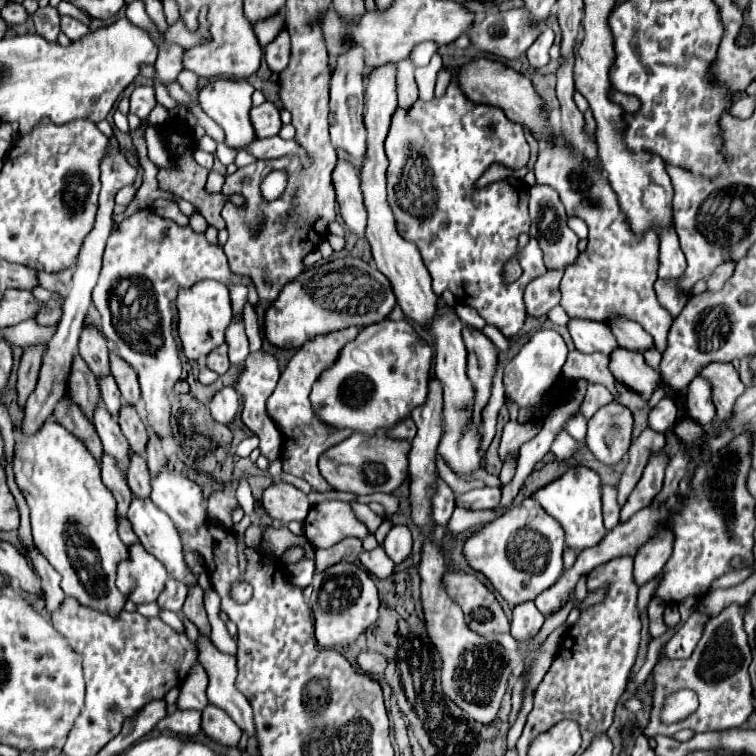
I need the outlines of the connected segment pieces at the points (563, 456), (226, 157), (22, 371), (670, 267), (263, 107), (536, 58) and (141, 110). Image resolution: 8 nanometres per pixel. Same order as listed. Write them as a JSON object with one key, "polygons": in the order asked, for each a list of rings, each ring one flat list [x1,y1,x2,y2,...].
{"polygons":[[[559,433,559,437,555,437,555,441,553,441,551,451,559,457,559,461,567,461,567,459,571,459,579,451,579,446,580,442,573,439,571,435]],[[221,143,221,145,217,147,217,157,219,157,219,161,221,161,223,165,231,165,231,163,235,161,235,157,237,157,237,149,227,147,225,143]],[[35,345,35,347,27,347,23,351,21,363,19,363,19,373,17,373,17,405,23,407,29,393,35,389,37,385,37,377,39,377,39,369,41,369,41,357,43,357,45,347,43,345]],[[675,227,671,229,663,229,663,233,659,233,659,277,667,279,667,277,681,277,687,263,685,263,685,255,679,247,679,239,675,233]],[[265,101,259,107,253,107,251,109,251,121,253,121,253,127,257,131,257,137,279,135,281,125,283,125,277,105,271,101]],[[543,27,537,41,531,45,531,49,527,49,527,59,529,59,531,67,539,69,549,63,549,47,551,45,553,45,553,31,549,27]],[[151,85,135,87,135,91,131,93,129,99,131,99,131,113,135,113,139,119,147,119,151,109,157,105,155,91]]]}

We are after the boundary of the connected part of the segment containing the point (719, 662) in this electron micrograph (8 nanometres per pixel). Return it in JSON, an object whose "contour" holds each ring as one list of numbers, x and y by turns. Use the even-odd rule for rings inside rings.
{"contour":[[729,605,717,617,709,619,709,623,705,625,703,637,689,659,667,659,659,652,657,665,653,667,651,717,649,717,649,725,643,729,643,735,645,737,655,737,655,735,671,737,673,733,681,729,705,733,705,731,725,731,725,729,741,727,753,711,753,705,751,705,753,689,751,689,751,681,747,673,749,663,751,663,751,651,747,645,747,635,743,631,741,609,739,605],[679,689,695,691,699,697,699,707,687,719,673,725,663,725,659,721,659,713,661,713,659,709,663,707,665,697]]}

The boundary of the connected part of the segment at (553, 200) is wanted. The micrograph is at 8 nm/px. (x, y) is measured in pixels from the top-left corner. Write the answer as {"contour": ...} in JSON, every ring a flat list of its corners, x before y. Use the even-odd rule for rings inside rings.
{"contour":[[535,183,529,189,529,215,531,215,531,237,539,241,539,247,543,251,545,267,547,269,565,269,569,263,573,263,579,255,577,251,577,235,567,227,567,213,563,209,563,203,559,199,559,193,551,189,551,185,539,185]]}

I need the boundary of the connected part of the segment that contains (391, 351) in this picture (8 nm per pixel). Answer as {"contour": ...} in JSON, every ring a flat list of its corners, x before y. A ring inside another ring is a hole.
{"contour":[[383,319,375,325,369,325,367,329,361,329,355,341,347,343,345,349,339,355,339,361,327,369,319,381,315,381,311,391,311,401,315,407,315,413,321,421,333,425,333,427,351,427,355,431,375,435,379,429,389,429,397,421,409,417,409,413,423,405,427,399,427,383,431,377,431,361,433,361,433,347,417,333,417,329,407,321,393,321]]}

